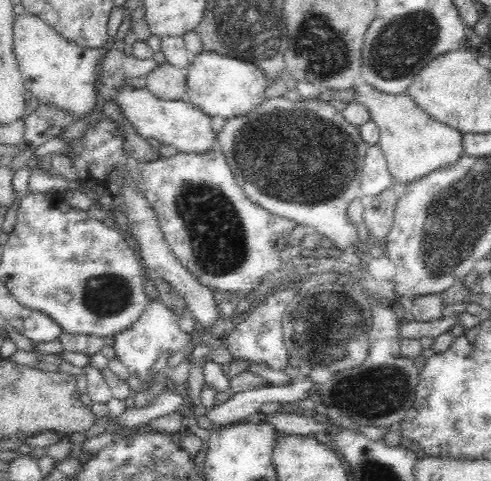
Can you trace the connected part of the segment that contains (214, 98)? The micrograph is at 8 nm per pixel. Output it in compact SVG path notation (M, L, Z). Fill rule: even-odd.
M203 50L193 56L186 70L189 102L209 117L229 119L256 110L265 99L267 84L267 75L256 64L214 51Z

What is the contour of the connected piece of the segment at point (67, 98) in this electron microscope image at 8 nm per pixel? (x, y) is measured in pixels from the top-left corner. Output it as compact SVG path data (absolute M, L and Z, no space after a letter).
M21 11L12 18L12 48L25 87L39 100L40 104L63 108L68 114L76 117L85 117L94 108L97 87L96 66L107 47L84 48L58 34L39 16Z

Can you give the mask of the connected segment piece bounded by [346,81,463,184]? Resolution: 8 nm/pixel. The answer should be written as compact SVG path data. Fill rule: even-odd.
M359 81L354 87L352 99L346 103L360 103L368 109L369 120L374 121L378 125L378 131L380 131L379 145L385 156L387 168L390 175L398 183L412 183L438 168L450 167L450 164L454 164L460 158L460 154L463 154L462 132L432 118L424 110L418 108L418 105L407 93L389 95L370 84Z

